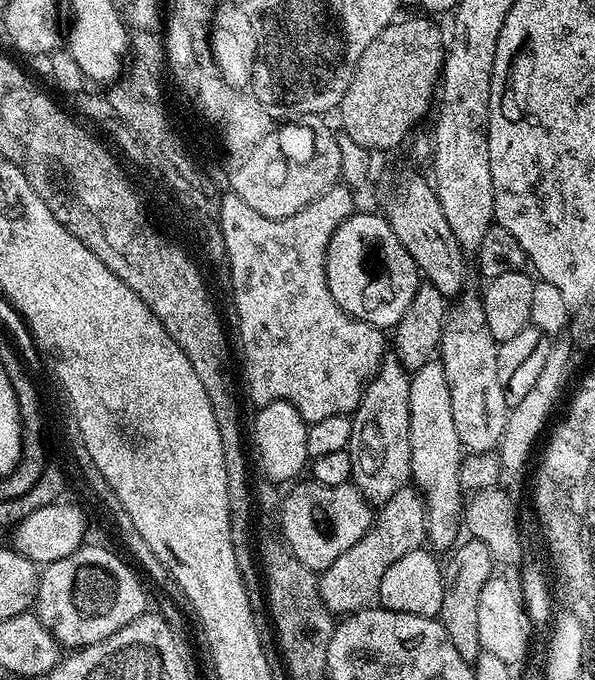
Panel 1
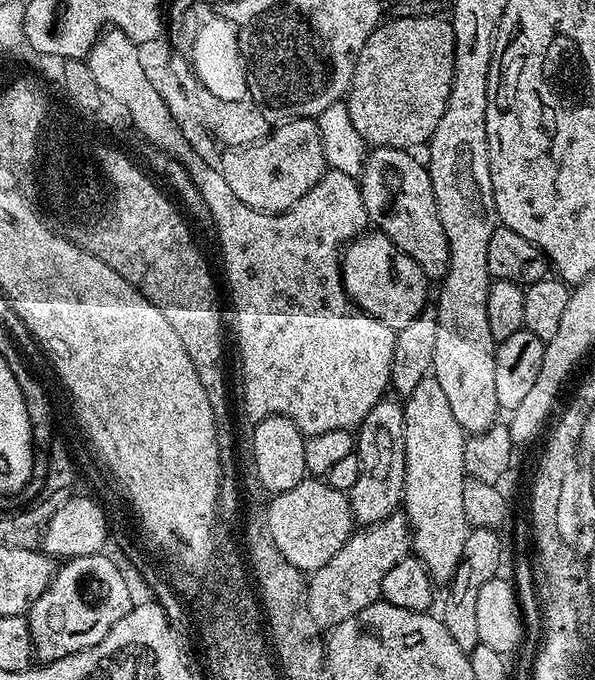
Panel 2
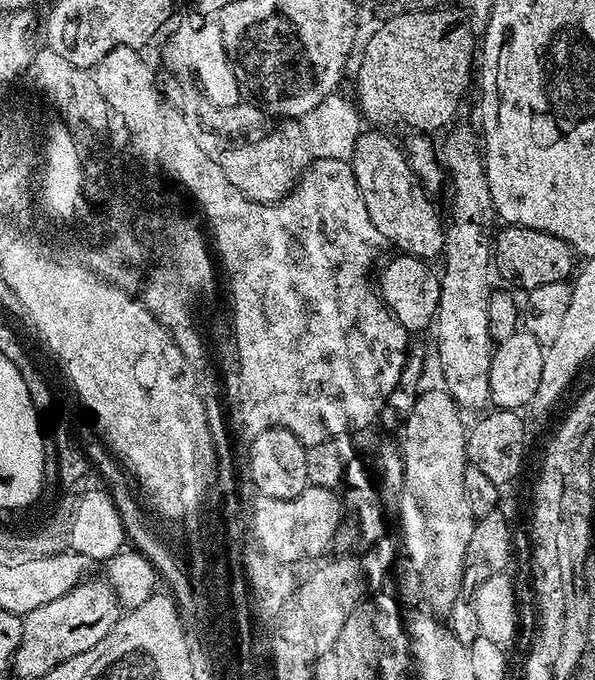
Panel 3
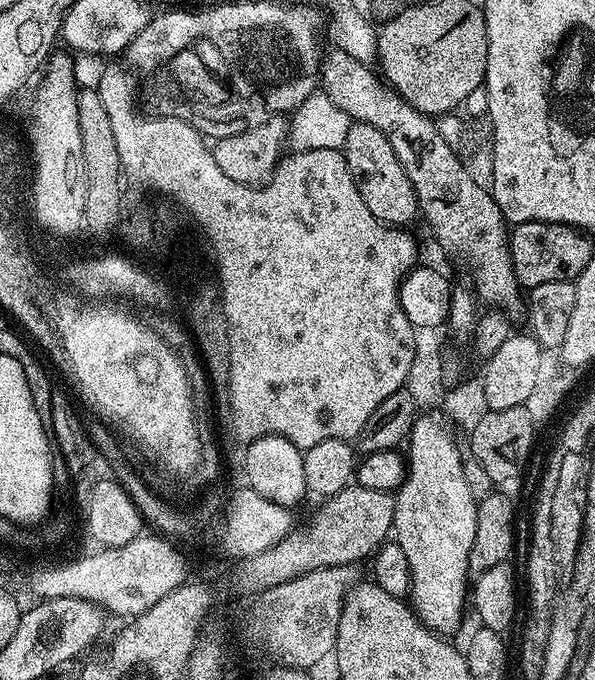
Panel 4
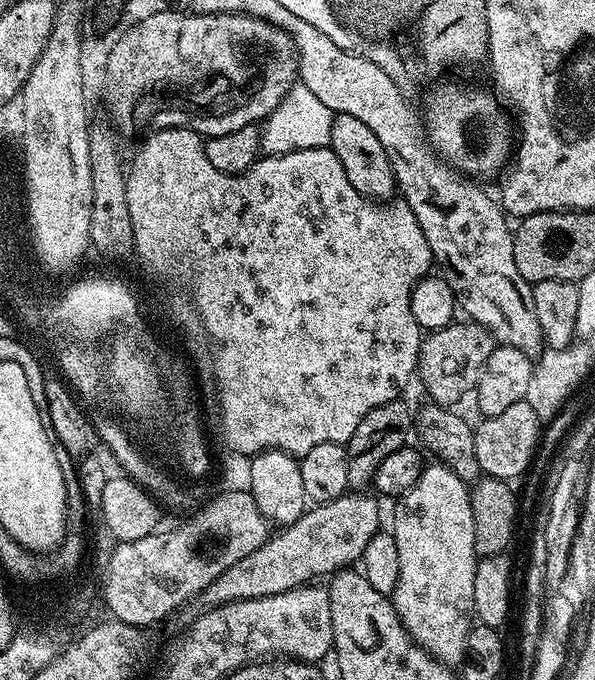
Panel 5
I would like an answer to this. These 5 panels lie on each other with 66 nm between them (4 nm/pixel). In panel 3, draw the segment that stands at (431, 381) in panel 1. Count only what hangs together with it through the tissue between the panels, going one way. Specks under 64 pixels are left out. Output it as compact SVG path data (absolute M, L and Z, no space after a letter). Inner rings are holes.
M443 387L421 391L414 406L403 417L404 441L398 444L404 457L404 485L398 501L399 539L402 541L403 555L405 552L412 563L409 564L411 571L420 579L423 603L428 603L427 607L436 614L449 612L458 598L466 562L466 546L470 546L478 519L470 510L470 502L466 502L466 423L460 415L460 405Z

